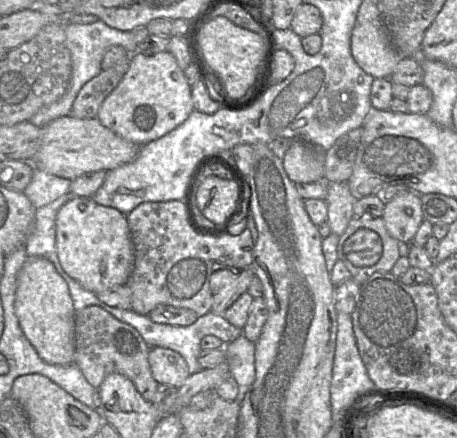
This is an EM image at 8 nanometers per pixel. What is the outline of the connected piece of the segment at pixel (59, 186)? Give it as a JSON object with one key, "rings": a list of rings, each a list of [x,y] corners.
{"rings":[[[33,168],[31,181],[24,194],[35,208],[45,206],[60,196],[70,192],[71,180]]]}

